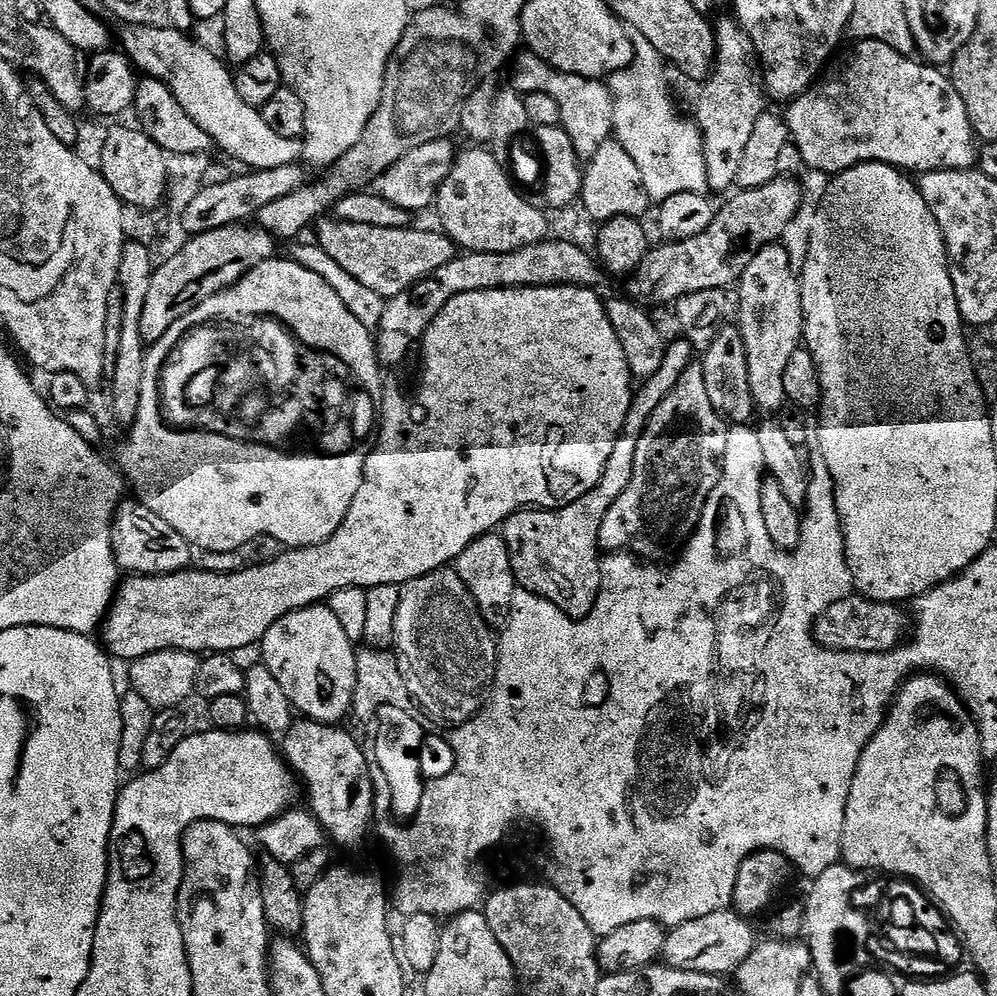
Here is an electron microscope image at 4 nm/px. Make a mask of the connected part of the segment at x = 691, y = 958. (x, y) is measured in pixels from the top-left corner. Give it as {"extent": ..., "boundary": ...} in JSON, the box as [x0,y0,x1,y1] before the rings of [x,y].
{"extent":[663,910,758,977],"boundary":[[[735,910],[706,914],[706,918],[682,922],[664,937],[663,963],[668,963],[669,969],[677,968],[685,974],[701,972],[727,977],[735,973],[742,966],[742,962],[746,962],[746,958],[750,958],[758,943],[758,937],[752,933],[748,924],[751,923]]]}

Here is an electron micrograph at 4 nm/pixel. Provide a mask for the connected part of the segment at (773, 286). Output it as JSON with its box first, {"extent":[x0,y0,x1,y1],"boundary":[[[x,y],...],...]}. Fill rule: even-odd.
{"extent":[738,242,804,414],"boundary":[[[777,242],[761,248],[756,257],[746,266],[739,278],[740,321],[738,327],[744,340],[748,359],[748,378],[753,405],[764,414],[776,414],[785,407],[782,378],[786,362],[801,347],[804,335],[804,315],[797,269],[792,269],[792,260]]]}

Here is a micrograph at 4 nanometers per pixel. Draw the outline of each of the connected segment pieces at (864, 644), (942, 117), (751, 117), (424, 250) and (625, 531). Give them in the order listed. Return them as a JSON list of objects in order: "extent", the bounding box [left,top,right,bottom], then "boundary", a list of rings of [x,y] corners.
[{"extent":[814,594,908,652],"boundary":[[[853,594],[834,602],[816,622],[814,635],[821,649],[829,652],[891,652],[901,643],[908,620],[903,607],[883,604],[877,600]]]},{"extent":[787,40,977,174],"boundary":[[[856,40],[853,45],[812,87],[787,105],[788,134],[808,168],[839,174],[859,164],[890,164],[908,174],[923,174],[943,168],[971,168],[977,163],[977,141],[966,106],[951,79],[945,73],[943,76],[939,67],[904,56],[881,40]]]},{"extent":[694,19,766,192],"boundary":[[[735,19],[715,21],[716,59],[707,80],[703,81],[694,123],[700,130],[706,158],[708,187],[724,192],[736,184],[738,166],[745,154],[750,134],[760,115],[766,111],[766,89],[756,50]]]},{"extent":[318,218,458,298],"boundary":[[[335,218],[319,221],[318,243],[350,278],[358,278],[362,286],[370,286],[374,294],[391,298],[402,294],[422,278],[434,274],[438,266],[446,266],[458,254],[458,246],[443,231],[427,232],[424,228],[383,228],[362,226],[358,222],[346,222]]]},{"extent":[600,362,729,562],"boundary":[[[693,362],[689,364],[686,370],[682,370],[682,378],[678,378],[678,382],[674,382],[674,390],[670,390],[670,394],[666,394],[666,398],[662,398],[662,406],[658,406],[658,410],[654,410],[654,414],[638,442],[638,454],[634,454],[634,470],[630,474],[630,486],[626,486],[626,490],[622,490],[622,494],[618,494],[618,502],[614,502],[614,506],[610,506],[610,510],[606,510],[606,518],[602,518],[602,530],[600,531],[601,549],[627,550],[637,558],[647,558],[652,562],[659,561],[659,556],[664,556],[667,552],[674,551],[673,553],[675,553],[687,541],[688,537],[695,532],[702,510],[706,506],[714,486],[718,486],[724,455],[726,454],[728,430],[729,425],[720,417],[718,410],[714,410],[714,406],[710,402],[710,394],[706,391],[703,363]]]}]

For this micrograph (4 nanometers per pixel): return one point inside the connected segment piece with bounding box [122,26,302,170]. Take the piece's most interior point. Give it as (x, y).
(207, 89)

